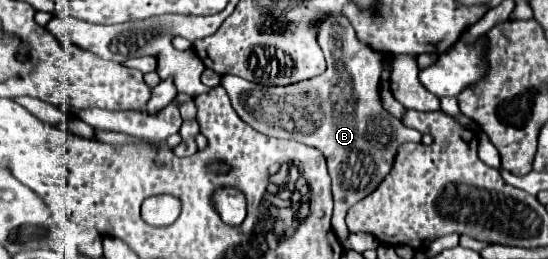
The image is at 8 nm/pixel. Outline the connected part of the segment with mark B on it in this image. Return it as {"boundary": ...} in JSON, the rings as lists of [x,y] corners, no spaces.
{"boundary":[[[323,17],[317,25],[317,37],[327,59],[327,71],[323,75],[287,87],[265,87],[225,75],[221,77],[221,85],[231,97],[237,115],[253,129],[279,139],[301,141],[325,155],[335,199],[331,225],[343,243],[349,237],[345,225],[347,209],[379,187],[393,167],[397,149],[413,141],[413,137],[411,129],[385,111],[379,101],[381,61],[385,55],[359,43],[345,17]]]}

